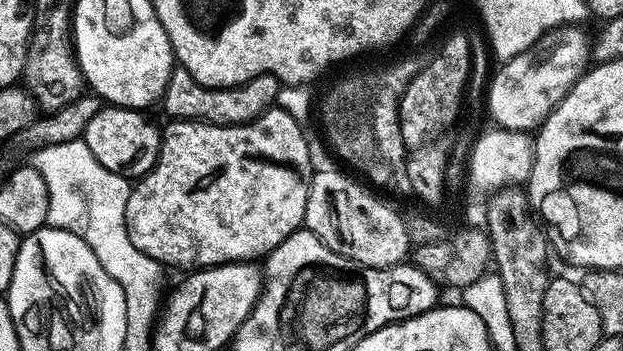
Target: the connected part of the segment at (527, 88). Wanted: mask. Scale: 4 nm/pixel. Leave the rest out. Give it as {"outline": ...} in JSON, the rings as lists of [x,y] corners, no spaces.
{"outline":[[[561,26],[554,28],[551,32],[545,32],[544,35],[540,37],[540,41],[538,41],[533,48],[528,48],[522,54],[518,54],[514,58],[503,61],[499,67],[500,69],[498,69],[497,72],[495,69],[494,75],[491,77],[490,83],[486,88],[488,112],[492,115],[491,123],[501,128],[509,128],[515,132],[531,133],[533,130],[539,129],[540,125],[544,123],[544,119],[556,109],[556,107],[562,102],[562,98],[566,98],[566,94],[575,86],[576,83],[579,82],[581,76],[588,71],[590,67],[590,36],[587,36],[587,34],[580,29],[580,26]]]}

